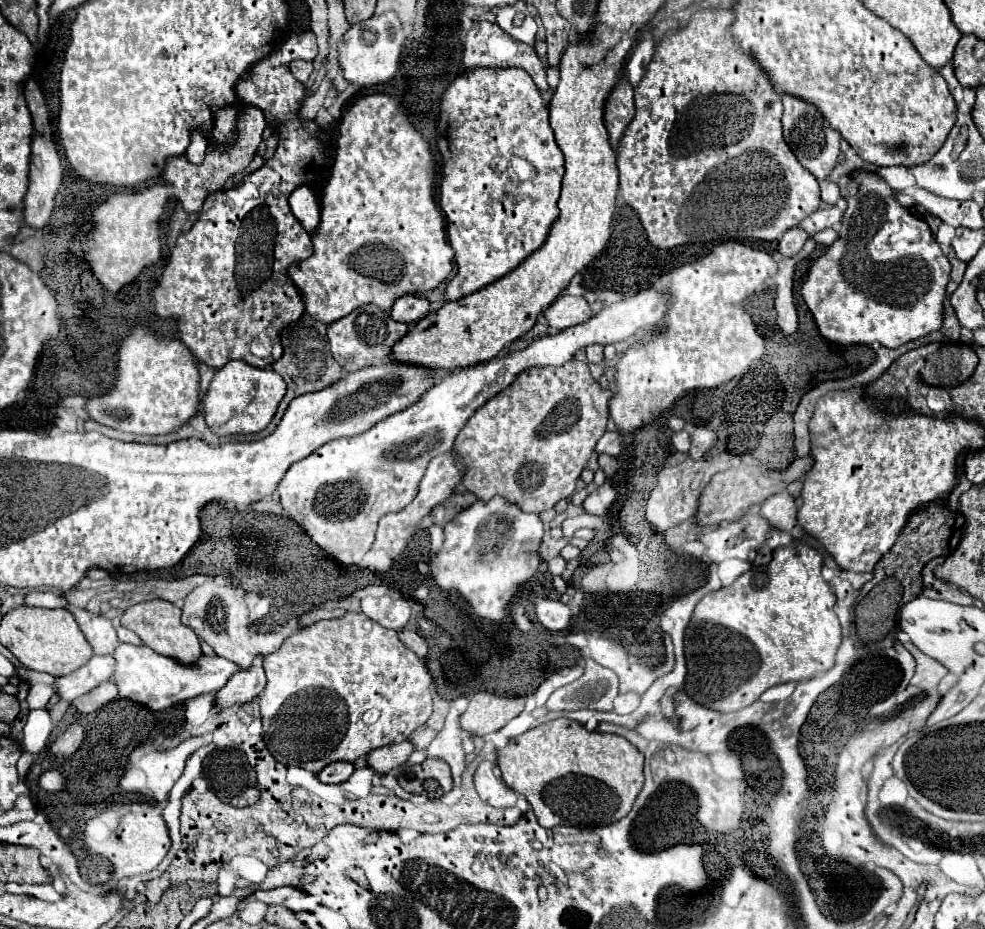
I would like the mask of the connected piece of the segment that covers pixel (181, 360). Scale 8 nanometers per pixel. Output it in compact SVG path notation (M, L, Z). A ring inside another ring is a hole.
M134 327L118 353L116 387L108 395L90 399L86 411L90 419L118 431L140 435L172 433L200 413L198 379L196 359L182 341L158 341L148 327Z

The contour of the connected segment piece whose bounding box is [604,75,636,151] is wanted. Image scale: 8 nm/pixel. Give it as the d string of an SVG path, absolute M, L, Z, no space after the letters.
M622 75L618 87L612 91L612 95L606 101L604 107L604 123L610 135L610 143L614 147L614 151L618 151L618 143L628 127L628 123L634 119L634 91L626 79L626 75Z

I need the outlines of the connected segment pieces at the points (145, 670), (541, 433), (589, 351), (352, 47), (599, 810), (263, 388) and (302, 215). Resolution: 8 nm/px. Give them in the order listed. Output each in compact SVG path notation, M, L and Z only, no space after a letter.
M120 643L116 647L114 659L116 659L114 683L118 685L120 697L140 703L152 711L164 711L168 707L188 703L190 699L194 699L198 695L218 691L220 687L226 685L230 675L234 675L238 671L238 665L234 665L228 659L216 657L216 655L214 657L202 655L192 665L182 665L170 657L154 653L150 647L144 647L144 645L134 647L134 645L126 645L126 643Z
M570 359L570 363L562 367L532 367L518 373L514 383L482 405L456 437L452 453L458 469L464 469L464 487L484 501L502 495L530 513L542 513L552 509L560 499L568 499L598 439L606 431L610 395L612 393L602 389L590 375L588 365L578 359Z
M590 345L584 349L590 363L604 363L604 347L602 345Z
M388 11L386 15L374 15L362 23L352 25L348 33L344 35L342 45L338 49L344 77L350 83L356 83L362 87L390 81L398 71L398 61L400 61L404 41L406 41L404 29L394 11Z
M554 719L512 739L498 753L502 779L532 805L542 827L600 827L628 815L644 785L644 755L624 737L586 731L578 721Z
M230 361L220 371L216 371L202 399L206 425L216 435L258 433L272 421L284 393L286 393L286 383L276 371L250 367L242 361Z
M302 185L298 187L290 199L288 199L290 207L292 207L292 213L296 215L296 219L302 223L302 227L308 231L308 233L314 233L318 231L318 223L320 223L320 207L316 203L316 197L312 193L310 187Z

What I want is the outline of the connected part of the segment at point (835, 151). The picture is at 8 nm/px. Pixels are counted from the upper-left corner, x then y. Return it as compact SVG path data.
M784 95L782 97L782 103L784 103L784 113L782 113L782 127L784 127L784 139L788 143L788 147L792 149L792 153L796 155L796 159L816 177L816 179L826 179L834 165L836 165L836 159L840 155L840 135L838 131L830 129L830 125L826 123L826 119L818 113L816 107L800 101L800 99L794 99L790 95Z

